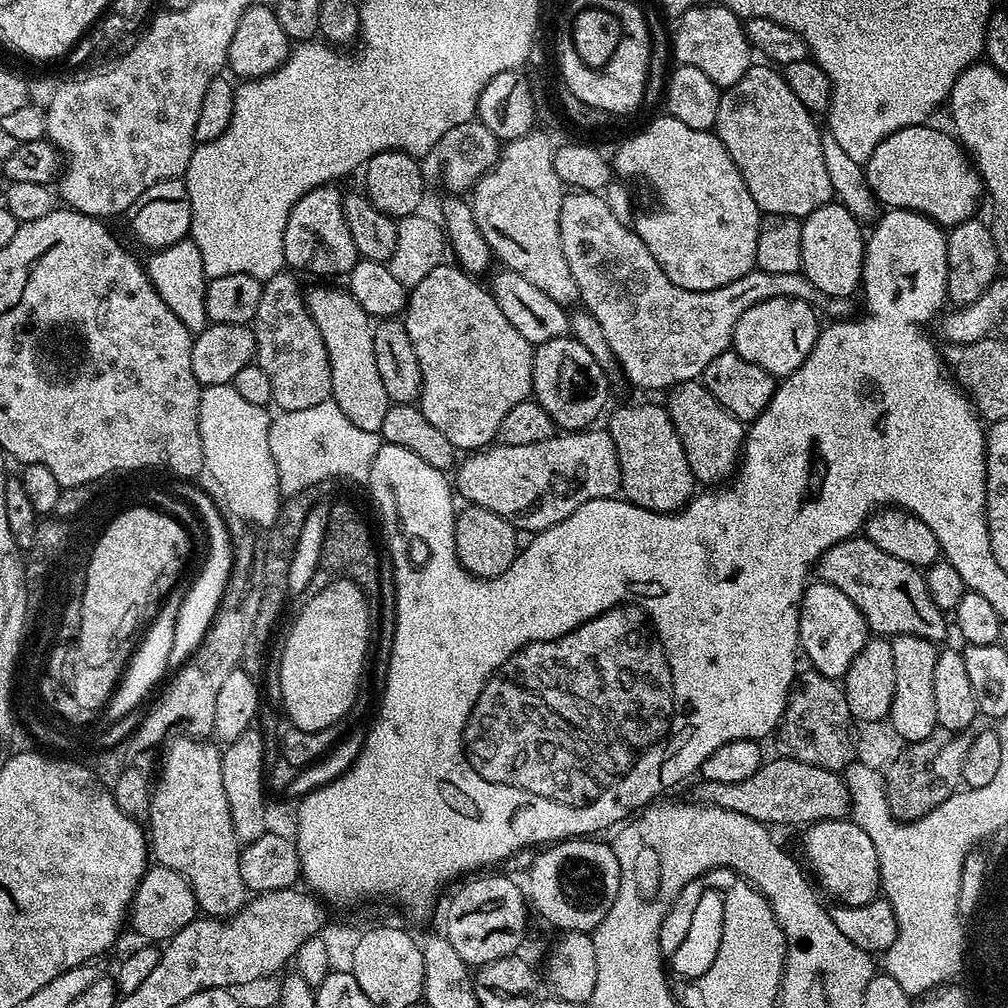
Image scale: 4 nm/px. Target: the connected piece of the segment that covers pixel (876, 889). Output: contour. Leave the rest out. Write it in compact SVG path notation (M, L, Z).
M845 818L842 820L823 820L817 824L809 824L803 829L804 832L804 856L803 859L806 861L808 859L807 867L810 869L812 867L811 875L814 877L816 875L815 883L819 885L821 889L825 888L830 895L833 896L833 901L839 902L841 904L849 904L850 906L866 906L870 901L877 899L881 895L882 889L880 887L880 867L878 866L878 850L874 850L874 842L870 842L870 834L866 834L866 830L862 830L862 826L858 826L850 818Z

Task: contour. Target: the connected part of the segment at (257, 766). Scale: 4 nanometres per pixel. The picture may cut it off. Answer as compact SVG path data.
M259 727L246 730L234 742L223 749L222 786L226 786L226 802L230 802L230 822L234 826L234 834L241 845L262 838L269 831L268 808L264 805L264 736Z

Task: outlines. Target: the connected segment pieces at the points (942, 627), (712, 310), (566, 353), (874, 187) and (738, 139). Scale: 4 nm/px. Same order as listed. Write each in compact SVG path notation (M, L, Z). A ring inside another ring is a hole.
M863 535L851 536L834 545L820 558L814 572L823 583L838 586L838 590L842 590L842 594L846 594L858 610L862 610L869 629L877 636L917 636L940 642L948 628L950 632L949 617L941 608L934 606L930 590L926 590L924 572L878 550L878 546Z
M565 193L559 210L559 232L564 232L564 216L596 216L596 248L604 248L604 260L612 260L612 284L616 284L616 272L624 272L624 280L644 280L652 288L652 304L620 304L620 308L612 304L612 332L604 333L617 365L640 388L668 390L699 379L706 366L731 347L738 319L760 301L786 297L816 306L822 300L803 271L770 274L755 268L718 290L688 291L670 282L640 236L625 221L614 217L599 193Z
M571 335L556 336L550 342L535 345L532 358L532 396L542 406L542 410L550 414L557 429L579 432L595 425L599 421L596 419L599 418L604 403L608 400L608 380L609 373L602 366L598 366L598 362L594 362L594 354L590 354L590 350L586 350L582 342L572 339Z
M927 123L915 124L882 138L882 142L874 146L874 154L870 154L870 158L863 161L864 173L870 190L881 205L888 204L884 206L889 209L909 208L912 212L920 212L947 230L977 215L976 207L980 204L980 192L982 196L982 181L975 163L959 139L955 135L947 136L936 128L928 127Z
M764 62L753 63L746 74L742 74L742 78L734 82L734 86L721 91L714 131L722 146L726 146L734 166L738 166L742 182L746 182L746 190L750 190L750 198L754 198L761 213L803 218L818 210L818 206L833 203L826 161L822 159L821 129L816 128L812 120L815 120L813 113L808 112L806 106L802 106L794 96L783 75Z

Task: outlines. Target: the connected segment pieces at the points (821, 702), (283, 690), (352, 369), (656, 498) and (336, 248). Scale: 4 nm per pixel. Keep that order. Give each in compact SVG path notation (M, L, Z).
M815 670L801 671L786 702L786 710L780 719L780 726L774 733L774 741L780 747L780 756L785 756L798 762L806 762L810 766L825 768L831 772L843 773L845 768L857 763L856 740L858 728L850 714L850 706L846 706L844 689L837 681L826 678Z
M336 580L326 586L322 594L314 594L314 598L304 600L301 605L280 652L280 696L284 699L284 712L292 719L290 724L294 728L307 732L336 728L356 700L360 675L364 672L364 659L368 656L368 631L373 631L374 625L368 617L366 598L353 580Z
M318 286L305 293L308 313L314 318L330 358L331 399L346 418L366 433L379 433L391 400L378 375L373 344L372 318L354 301L347 289Z
M663 403L628 404L625 408L616 408L608 424L606 423L606 431L610 434L614 442L614 450L618 454L620 492L628 503L651 512L678 512L693 496L697 495L696 475L690 470L690 462L686 462L686 450L682 450L678 430L674 430L674 422Z
M324 185L308 191L295 203L283 231L284 263L293 271L308 272L316 276L345 277L360 257L350 230L342 214L343 193L337 185Z

